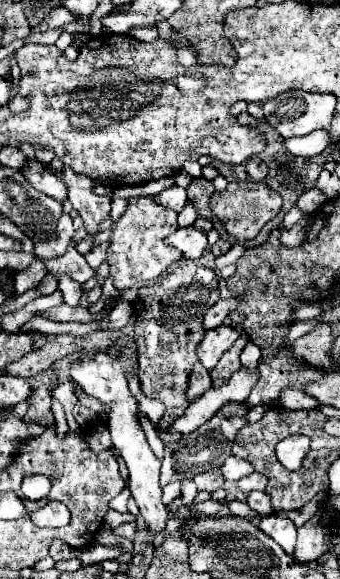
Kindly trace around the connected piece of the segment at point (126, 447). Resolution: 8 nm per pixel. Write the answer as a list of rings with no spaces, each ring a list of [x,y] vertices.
[[[96,353],[96,355],[92,355],[92,359],[78,359],[78,361],[74,361],[72,367],[70,367],[70,375],[84,389],[84,393],[88,393],[88,395],[92,395],[92,397],[96,397],[102,403],[108,403],[112,407],[110,419],[108,419],[108,429],[110,429],[110,435],[112,435],[114,449],[122,455],[122,459],[128,465],[128,471],[130,471],[128,489],[130,489],[130,493],[132,493],[132,497],[134,497],[134,501],[136,501],[136,505],[140,509],[140,515],[146,521],[148,533],[162,535],[166,531],[168,511],[166,511],[166,507],[160,501],[160,497],[162,497],[162,487],[158,483],[160,461],[152,453],[152,449],[148,447],[144,431],[142,431],[142,427],[138,423],[138,417],[136,417],[138,403],[132,397],[132,393],[128,391],[124,369],[108,353]]]

